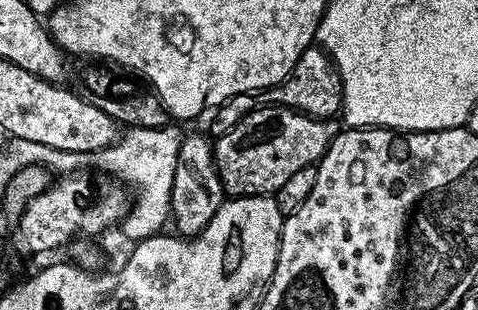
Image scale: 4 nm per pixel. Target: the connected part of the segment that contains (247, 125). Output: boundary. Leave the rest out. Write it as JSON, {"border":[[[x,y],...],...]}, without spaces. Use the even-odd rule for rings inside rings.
{"border":[[[267,104],[267,109],[256,107],[247,117],[241,117],[227,133],[221,134],[213,142],[214,166],[218,177],[222,180],[223,190],[231,198],[235,197],[264,197],[277,194],[280,187],[293,173],[300,171],[300,167],[317,165],[326,154],[326,148],[334,138],[336,126],[333,120],[310,117],[306,113],[299,113],[296,109],[288,109],[284,105]]]}

